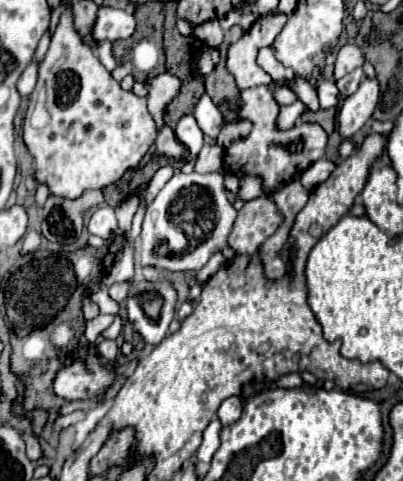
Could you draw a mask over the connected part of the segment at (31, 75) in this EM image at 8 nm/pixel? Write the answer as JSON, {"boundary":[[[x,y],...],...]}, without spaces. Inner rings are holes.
{"boundary":[[[30,62],[26,66],[26,70],[22,72],[20,80],[18,80],[18,92],[20,92],[20,96],[32,94],[34,86],[36,86],[36,80],[38,80],[38,62]]]}

